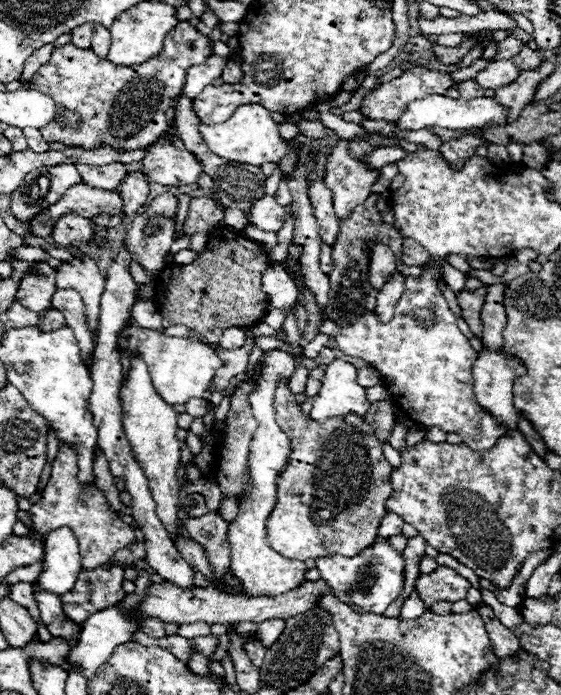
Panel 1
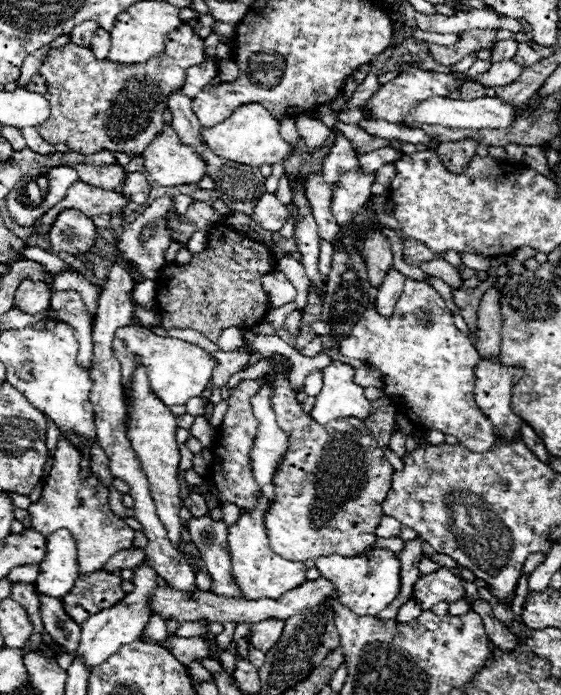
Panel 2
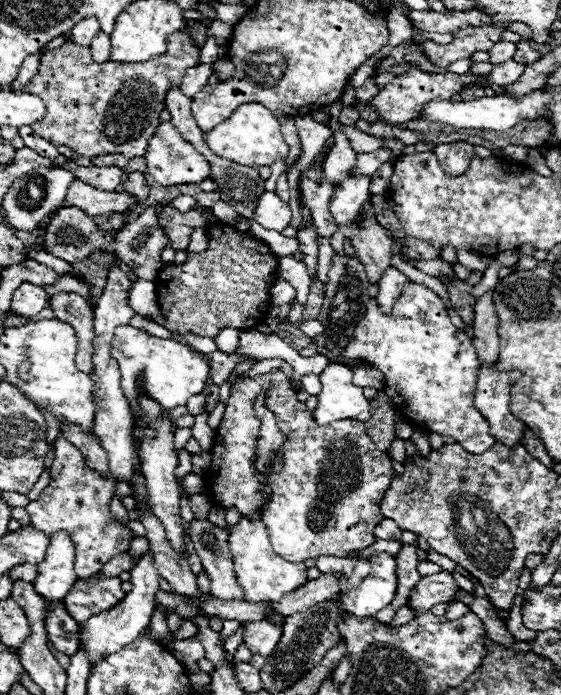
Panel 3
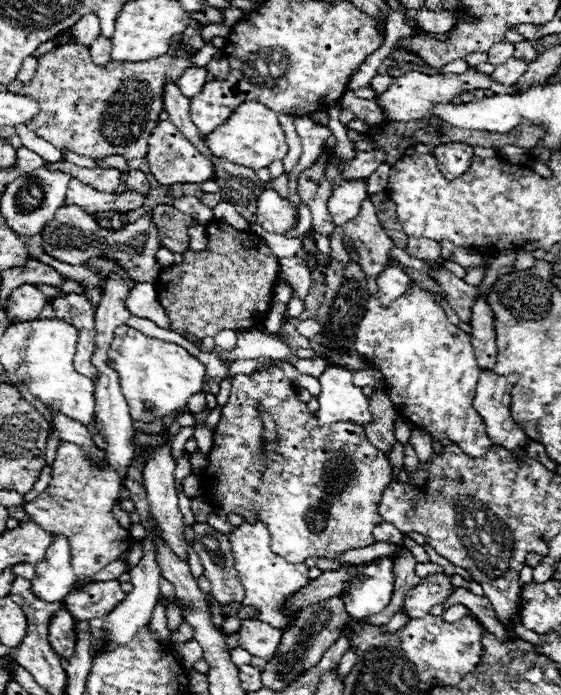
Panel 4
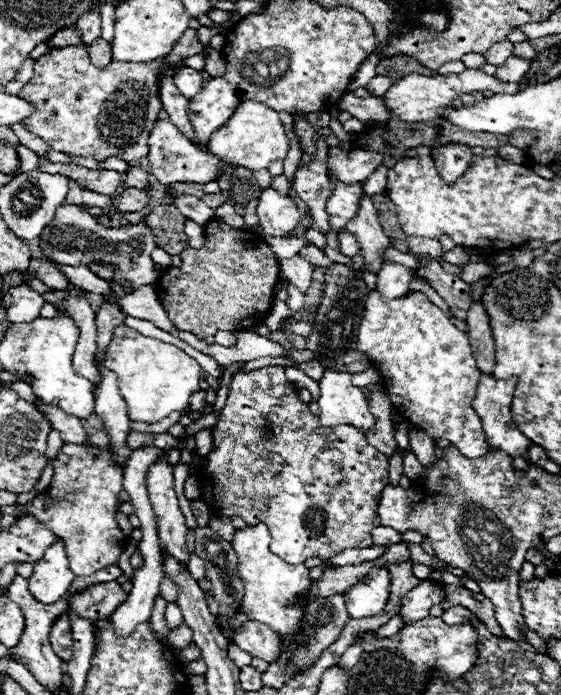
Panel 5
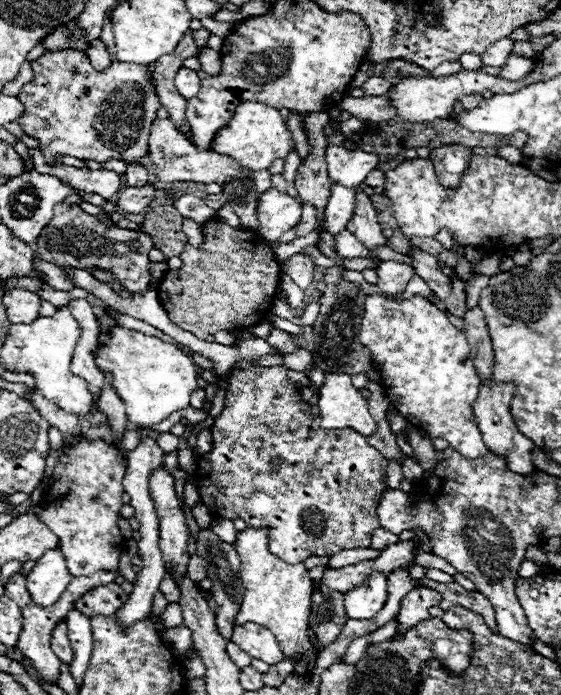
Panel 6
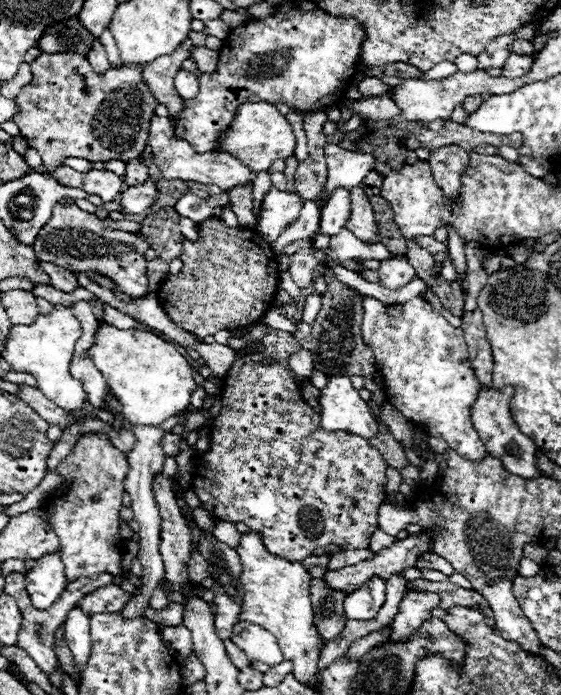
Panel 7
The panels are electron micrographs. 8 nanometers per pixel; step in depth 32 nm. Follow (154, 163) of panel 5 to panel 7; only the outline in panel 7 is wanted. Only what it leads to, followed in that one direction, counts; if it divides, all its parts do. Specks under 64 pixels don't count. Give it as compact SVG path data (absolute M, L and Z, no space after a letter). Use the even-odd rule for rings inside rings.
M152 116L150 122L150 146L154 148L154 162L162 172L162 178L176 178L176 180L192 180L200 184L216 184L222 190L238 188L252 184L256 180L256 172L248 170L238 158L232 158L230 154L220 154L220 152L206 152L206 154L196 154L188 142L178 140L172 132L172 124L164 116Z

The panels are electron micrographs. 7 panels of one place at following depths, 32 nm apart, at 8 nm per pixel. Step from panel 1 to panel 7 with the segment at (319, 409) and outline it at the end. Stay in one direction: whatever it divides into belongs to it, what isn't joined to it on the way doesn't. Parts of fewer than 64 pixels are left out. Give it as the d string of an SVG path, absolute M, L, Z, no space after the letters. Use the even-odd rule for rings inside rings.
M348 376L328 378L320 398L320 426L328 432L346 430L360 438L370 440L378 434L378 422L372 418L368 404L352 388Z

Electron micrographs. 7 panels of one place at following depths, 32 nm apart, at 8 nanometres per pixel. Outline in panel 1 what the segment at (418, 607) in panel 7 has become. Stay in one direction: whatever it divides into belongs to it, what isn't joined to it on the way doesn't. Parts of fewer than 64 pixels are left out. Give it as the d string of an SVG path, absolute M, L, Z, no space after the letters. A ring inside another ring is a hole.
M438 566L430 574L422 574L416 582L416 592L420 600L424 602L426 608L432 608L432 604L446 600L446 602L456 602L466 598L470 582L462 578L456 570Z

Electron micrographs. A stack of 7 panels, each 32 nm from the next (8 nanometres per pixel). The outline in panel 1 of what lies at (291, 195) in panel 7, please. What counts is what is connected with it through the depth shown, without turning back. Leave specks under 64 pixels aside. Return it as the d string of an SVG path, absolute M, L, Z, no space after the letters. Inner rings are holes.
M264 196L260 200L256 200L256 204L252 206L250 214L248 214L250 222L266 232L278 232L286 220L286 210L284 206L280 206L276 202L274 196Z

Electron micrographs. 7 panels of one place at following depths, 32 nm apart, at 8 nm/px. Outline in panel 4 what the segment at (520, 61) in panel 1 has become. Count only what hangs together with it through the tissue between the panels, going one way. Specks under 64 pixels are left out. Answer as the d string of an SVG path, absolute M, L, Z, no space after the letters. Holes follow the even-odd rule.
M526 40L526 42L518 42L516 44L516 54L514 58L520 58L520 60L526 60L526 62L534 62L538 56L538 52L534 50L534 46Z

